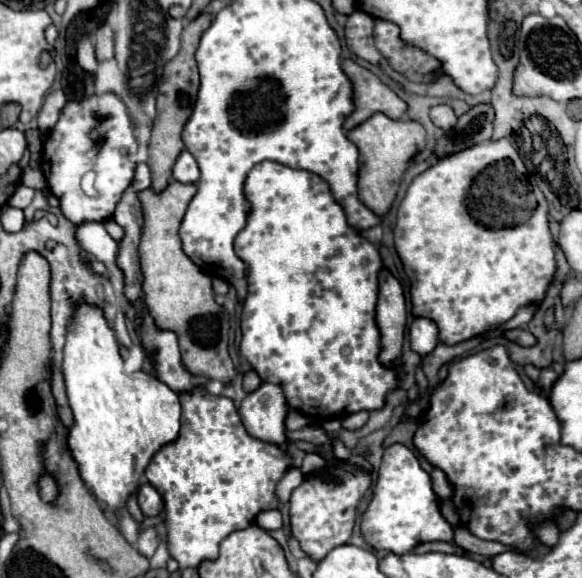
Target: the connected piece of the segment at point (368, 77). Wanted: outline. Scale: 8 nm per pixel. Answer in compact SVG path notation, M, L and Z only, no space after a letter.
M343 60L343 72L351 78L353 84L353 102L355 112L345 120L345 130L351 130L371 118L375 112L381 112L389 118L401 118L407 110L407 104L373 72L359 66L353 60Z

